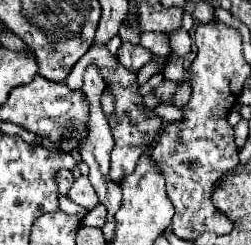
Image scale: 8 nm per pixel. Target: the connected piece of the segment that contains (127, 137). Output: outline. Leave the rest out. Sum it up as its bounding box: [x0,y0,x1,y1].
[99,65,163,183]

